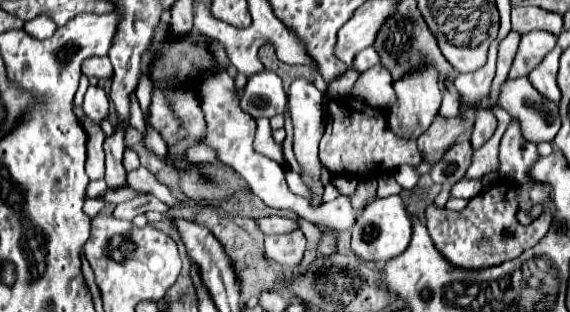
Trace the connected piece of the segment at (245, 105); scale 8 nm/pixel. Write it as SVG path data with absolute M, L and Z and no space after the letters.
M270 71L250 75L240 95L240 109L244 109L244 113L252 115L254 119L284 113L286 103L288 97L282 89L282 79Z

